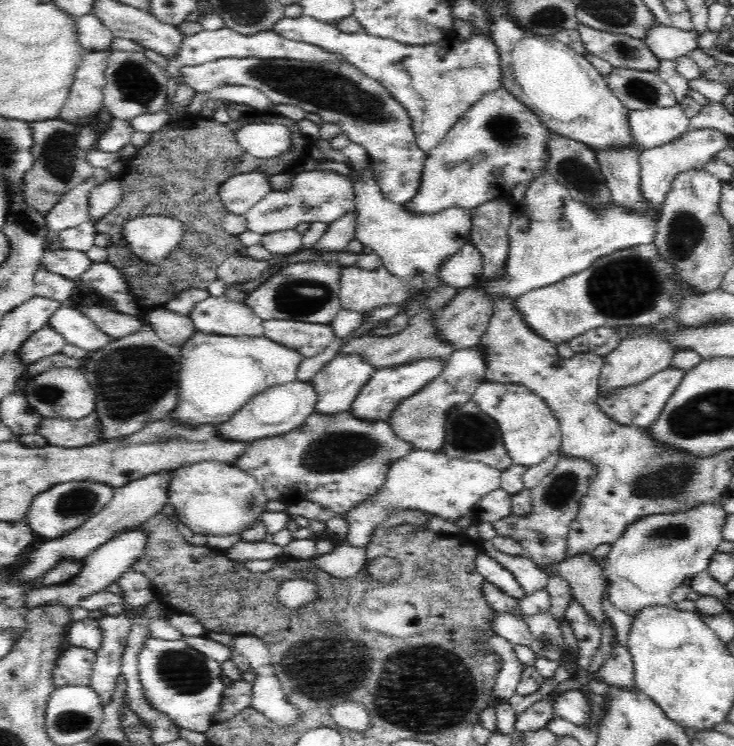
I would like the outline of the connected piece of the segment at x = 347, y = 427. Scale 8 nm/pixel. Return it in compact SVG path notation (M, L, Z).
M317 411L309 416L304 424L282 436L255 440L245 446L232 464L244 471L252 473L265 486L271 500L282 500L288 505L311 501L325 508L336 510L340 516L346 514L356 504L364 502L372 496L382 482L390 463L412 448L398 440L390 430L387 422L373 424L356 420L349 412L334 416L324 416Z

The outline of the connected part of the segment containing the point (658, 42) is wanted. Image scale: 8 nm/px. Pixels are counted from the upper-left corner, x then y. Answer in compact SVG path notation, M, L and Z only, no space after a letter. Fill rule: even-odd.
M662 27L652 33L645 44L658 59L678 58L700 50L701 33L694 30L684 31L678 28Z

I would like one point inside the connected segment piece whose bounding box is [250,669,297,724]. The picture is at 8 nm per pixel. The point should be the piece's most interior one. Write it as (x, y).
(266, 697)

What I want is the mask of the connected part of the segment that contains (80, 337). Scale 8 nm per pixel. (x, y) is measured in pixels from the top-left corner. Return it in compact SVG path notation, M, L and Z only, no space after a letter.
M76 305L58 307L48 317L47 327L68 344L84 350L98 350L110 342L96 323Z

